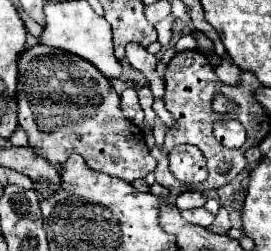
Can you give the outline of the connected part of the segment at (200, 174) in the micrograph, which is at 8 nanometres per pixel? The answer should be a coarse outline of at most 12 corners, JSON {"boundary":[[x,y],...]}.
{"boundary":[[177,145],[169,167],[181,183],[207,177],[205,157],[193,145]]}

